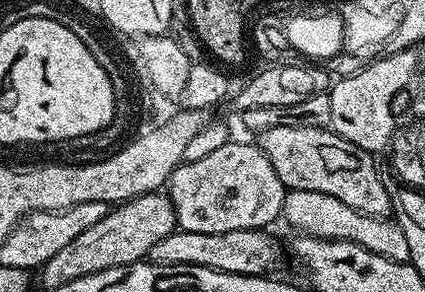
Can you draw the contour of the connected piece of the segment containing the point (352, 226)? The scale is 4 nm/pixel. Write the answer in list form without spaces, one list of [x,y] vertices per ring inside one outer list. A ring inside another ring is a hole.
[[[289,191],[282,205],[281,217],[286,218],[290,226],[298,229],[299,235],[310,234],[313,238],[331,238],[332,240],[348,240],[368,248],[368,252],[376,252],[388,260],[409,262],[408,240],[404,240],[404,232],[397,222],[390,218],[368,216],[356,208],[348,208],[344,200],[336,200],[336,196],[328,196],[324,192]]]

